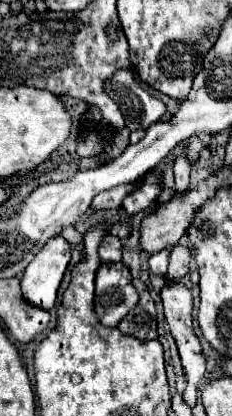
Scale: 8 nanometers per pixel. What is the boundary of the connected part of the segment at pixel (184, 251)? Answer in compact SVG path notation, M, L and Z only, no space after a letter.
M173 247L171 249L171 257L169 257L169 271L167 277L171 281L177 281L181 277L185 277L189 273L189 257L191 257L191 249L189 247Z

